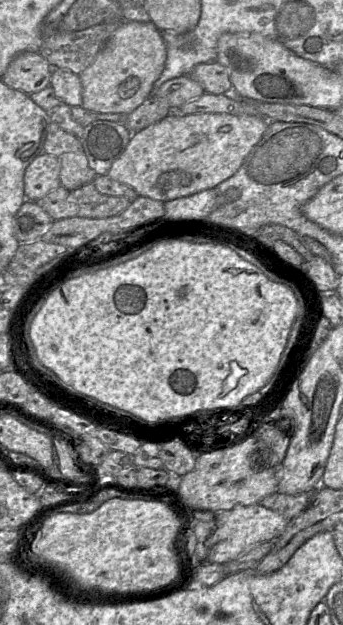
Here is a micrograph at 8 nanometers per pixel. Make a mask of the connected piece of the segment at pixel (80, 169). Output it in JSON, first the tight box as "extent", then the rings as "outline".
{"extent":[59,149,97,191],"outline":[[[82,149],[64,153],[59,157],[60,185],[69,191],[92,183],[97,176],[89,166],[87,157]]]}

